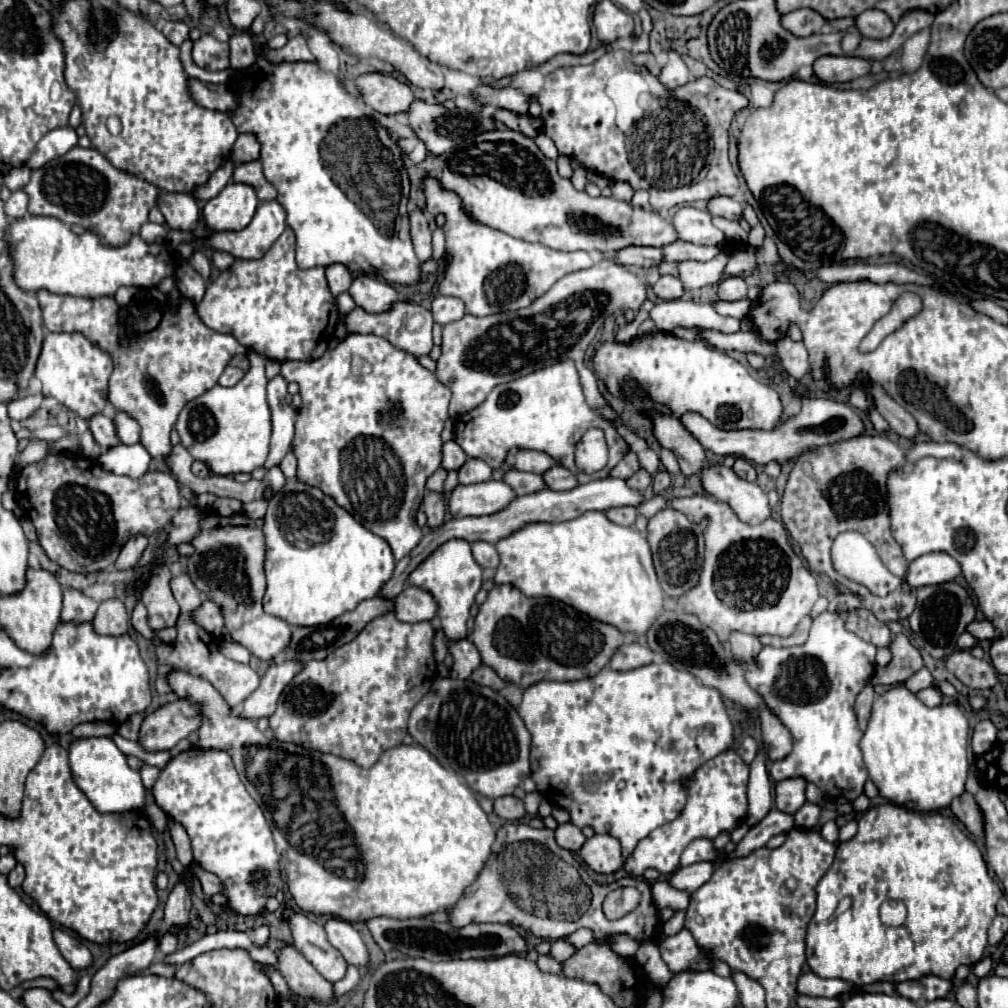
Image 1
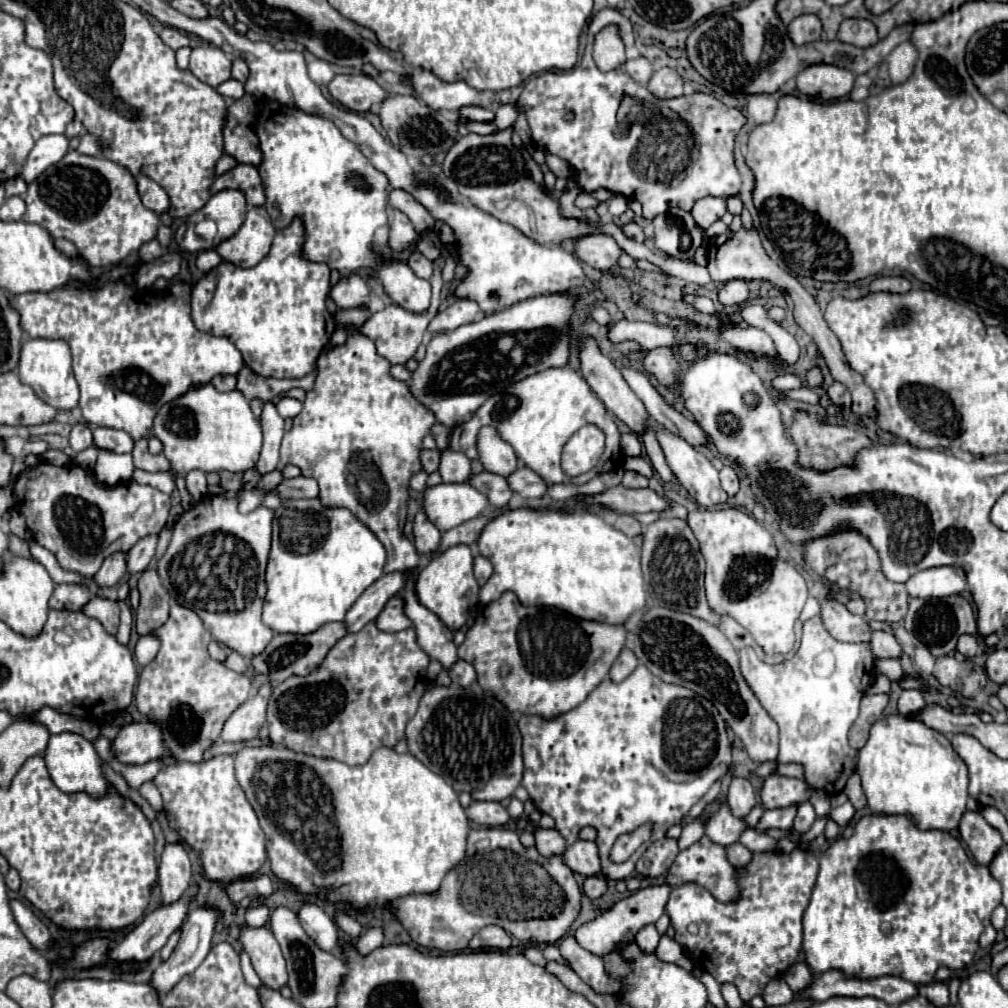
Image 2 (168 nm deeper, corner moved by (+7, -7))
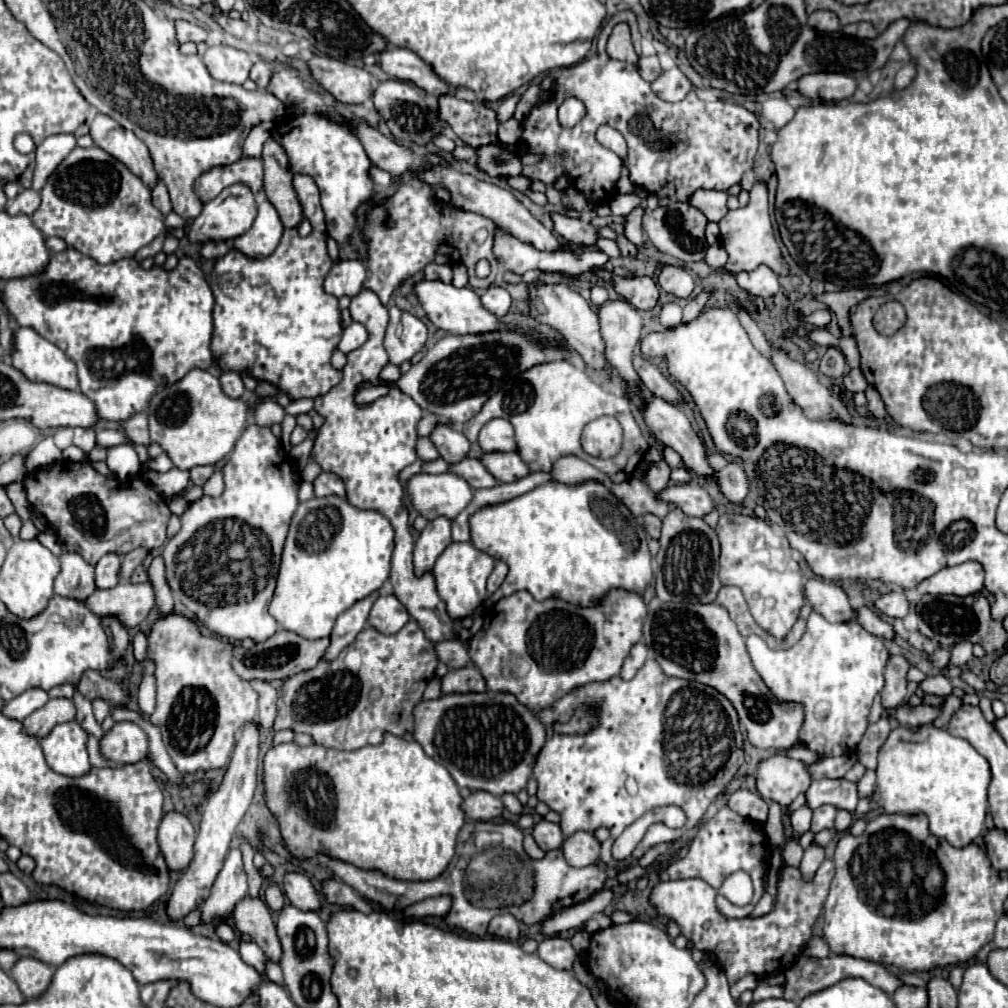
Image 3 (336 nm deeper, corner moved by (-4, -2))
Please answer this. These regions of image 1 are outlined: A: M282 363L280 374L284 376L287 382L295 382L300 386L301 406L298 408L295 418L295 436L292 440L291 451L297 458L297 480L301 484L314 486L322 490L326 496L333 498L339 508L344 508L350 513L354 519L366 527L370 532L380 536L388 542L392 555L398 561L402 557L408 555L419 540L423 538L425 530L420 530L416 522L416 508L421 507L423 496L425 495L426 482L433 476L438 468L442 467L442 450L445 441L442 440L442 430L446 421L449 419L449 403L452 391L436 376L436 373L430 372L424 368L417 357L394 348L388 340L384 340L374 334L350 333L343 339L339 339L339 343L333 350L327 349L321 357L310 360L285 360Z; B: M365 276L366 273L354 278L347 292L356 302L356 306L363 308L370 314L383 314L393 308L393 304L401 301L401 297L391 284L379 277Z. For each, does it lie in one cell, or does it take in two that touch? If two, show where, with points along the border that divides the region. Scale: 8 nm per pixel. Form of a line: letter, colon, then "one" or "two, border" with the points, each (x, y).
A: one
B: one

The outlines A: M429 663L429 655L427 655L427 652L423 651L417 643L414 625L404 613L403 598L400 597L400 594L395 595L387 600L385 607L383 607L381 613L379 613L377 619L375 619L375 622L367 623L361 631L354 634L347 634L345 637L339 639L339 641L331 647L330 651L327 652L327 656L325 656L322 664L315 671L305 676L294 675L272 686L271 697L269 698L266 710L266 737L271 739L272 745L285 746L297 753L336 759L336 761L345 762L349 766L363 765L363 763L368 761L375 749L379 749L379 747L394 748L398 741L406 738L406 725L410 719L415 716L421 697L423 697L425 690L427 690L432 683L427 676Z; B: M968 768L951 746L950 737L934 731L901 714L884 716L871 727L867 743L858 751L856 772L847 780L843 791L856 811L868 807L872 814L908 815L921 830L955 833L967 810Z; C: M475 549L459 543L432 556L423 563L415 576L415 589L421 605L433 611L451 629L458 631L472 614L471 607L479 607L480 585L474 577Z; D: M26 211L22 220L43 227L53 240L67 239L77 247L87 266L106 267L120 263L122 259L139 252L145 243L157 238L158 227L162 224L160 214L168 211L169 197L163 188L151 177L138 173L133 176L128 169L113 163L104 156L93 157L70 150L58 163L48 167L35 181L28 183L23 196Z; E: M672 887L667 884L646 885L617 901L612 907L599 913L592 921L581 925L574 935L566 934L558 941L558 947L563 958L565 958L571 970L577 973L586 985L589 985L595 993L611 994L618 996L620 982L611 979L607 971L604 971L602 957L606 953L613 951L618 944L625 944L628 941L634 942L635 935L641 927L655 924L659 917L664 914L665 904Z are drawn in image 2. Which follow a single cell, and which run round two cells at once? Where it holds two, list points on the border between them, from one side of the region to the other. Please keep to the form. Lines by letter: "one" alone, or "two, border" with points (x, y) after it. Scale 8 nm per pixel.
A: two, border (374, 622), (378, 628), (387, 632), (408, 627), (413, 628)
B: two, border (856, 772), (861, 789), (867, 806)
C: one
D: two, border (135, 176), (135, 185), (142, 204), (159, 214)
E: two, border (574, 935), (575, 939), (586, 950), (601, 958)

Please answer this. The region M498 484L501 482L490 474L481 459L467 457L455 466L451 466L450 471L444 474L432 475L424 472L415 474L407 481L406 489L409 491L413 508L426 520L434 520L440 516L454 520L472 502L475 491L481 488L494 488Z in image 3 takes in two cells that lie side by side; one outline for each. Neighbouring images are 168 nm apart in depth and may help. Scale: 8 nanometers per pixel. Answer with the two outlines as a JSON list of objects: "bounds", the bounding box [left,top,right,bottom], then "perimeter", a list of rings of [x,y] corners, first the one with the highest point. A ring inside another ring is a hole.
[{"bounds":[450,458,501,491],"perimeter":[[[464,458],[462,462],[451,466],[450,471],[464,478],[475,491],[481,488],[494,488],[501,484],[493,474],[490,474],[481,459]]]},{"bounds":[406,471,475,521],"perimeter":[[[452,471],[436,475],[424,472],[415,474],[407,481],[406,489],[409,491],[413,508],[428,521],[440,516],[454,520],[462,510],[466,509],[475,496],[475,489],[472,489],[464,478]]]}]

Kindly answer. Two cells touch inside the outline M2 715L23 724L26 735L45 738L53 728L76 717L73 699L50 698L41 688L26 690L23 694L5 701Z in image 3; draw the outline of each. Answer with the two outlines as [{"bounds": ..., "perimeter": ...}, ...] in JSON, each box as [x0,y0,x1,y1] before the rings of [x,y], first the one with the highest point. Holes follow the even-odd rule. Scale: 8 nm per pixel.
[{"bounds":[2,688,50,721],"perimeter":[[[41,688],[26,690],[12,700],[5,701],[2,707],[2,715],[11,718],[11,720],[23,721],[38,708],[42,708],[50,699],[48,691]]]},{"bounds":[21,698,76,739],"perimeter":[[[52,698],[21,723],[26,735],[37,739],[45,738],[53,728],[63,722],[71,722],[76,717],[76,708],[73,699]]]}]

